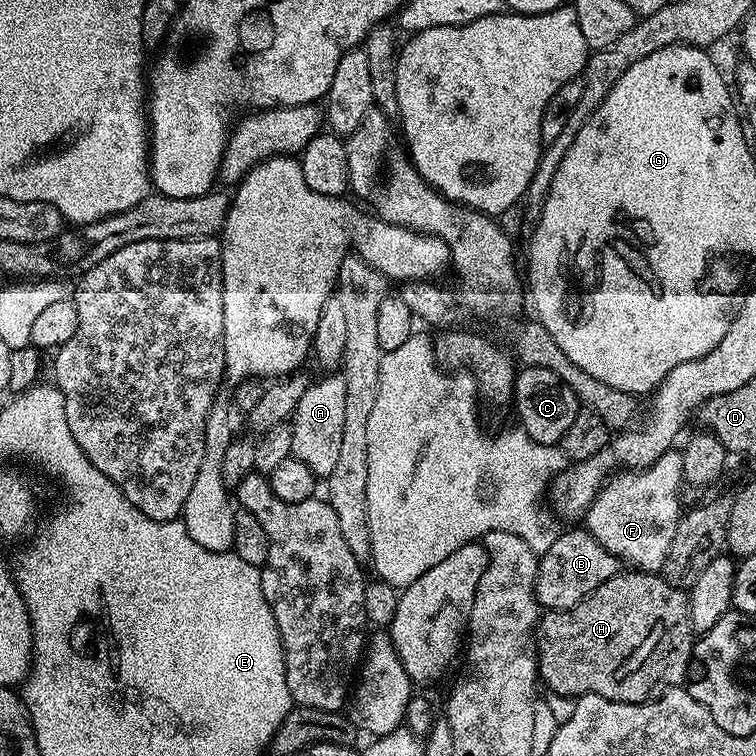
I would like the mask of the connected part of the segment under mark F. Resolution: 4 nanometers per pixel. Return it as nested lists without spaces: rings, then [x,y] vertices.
[[[676,450],[662,454],[662,458],[658,458],[645,468],[613,474],[601,484],[600,493],[594,498],[594,502],[583,517],[583,527],[588,529],[591,536],[598,538],[598,542],[605,546],[606,550],[610,550],[617,559],[632,563],[629,565],[639,571],[657,573],[663,569],[666,551],[670,548],[670,543],[674,542],[674,530],[678,530],[678,522],[682,515],[680,488],[682,489],[683,479],[682,455]]]

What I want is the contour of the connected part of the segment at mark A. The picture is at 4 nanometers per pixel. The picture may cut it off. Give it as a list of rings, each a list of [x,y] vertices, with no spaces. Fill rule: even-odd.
[[[324,374],[320,381],[309,383],[298,401],[291,421],[292,456],[304,462],[318,478],[327,478],[338,463],[342,447],[342,426],[346,426],[346,382],[343,375]]]

